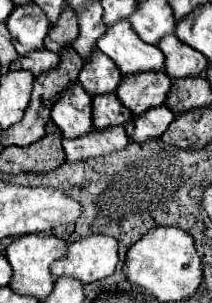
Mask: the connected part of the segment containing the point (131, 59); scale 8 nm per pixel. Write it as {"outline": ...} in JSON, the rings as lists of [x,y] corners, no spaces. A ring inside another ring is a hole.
{"outline":[[[118,20],[98,38],[98,48],[110,56],[122,74],[164,70],[164,56],[158,46],[146,44],[130,28],[128,20]]]}

